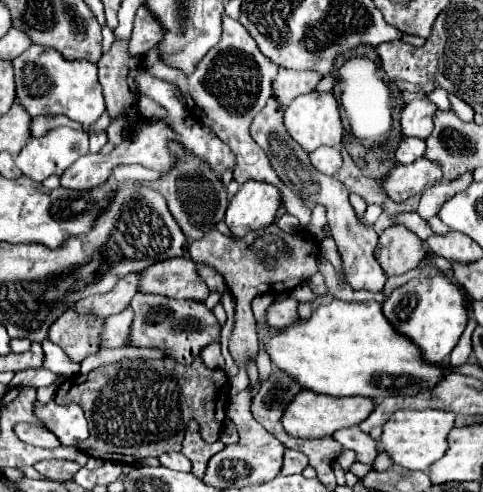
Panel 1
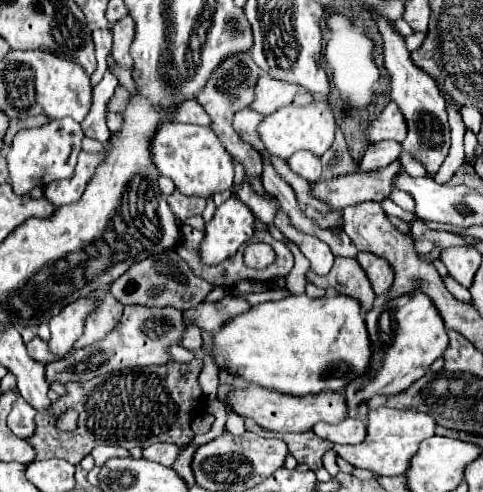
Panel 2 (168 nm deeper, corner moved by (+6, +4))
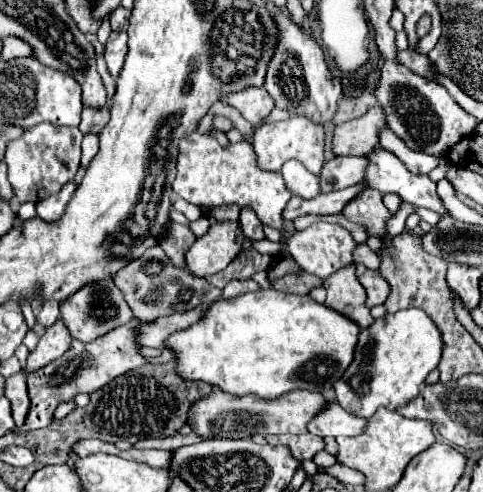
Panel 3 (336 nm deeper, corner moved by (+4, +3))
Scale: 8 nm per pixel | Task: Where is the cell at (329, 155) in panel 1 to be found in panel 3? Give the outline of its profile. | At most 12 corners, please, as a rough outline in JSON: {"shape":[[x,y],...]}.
{"shape":[[300,161],[280,169],[288,191],[300,199],[320,193],[318,177]]}

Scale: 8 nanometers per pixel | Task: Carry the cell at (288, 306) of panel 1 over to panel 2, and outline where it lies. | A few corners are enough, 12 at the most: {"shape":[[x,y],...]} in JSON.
{"shape":[[228,294],[186,310],[184,322],[214,332],[250,304]]}

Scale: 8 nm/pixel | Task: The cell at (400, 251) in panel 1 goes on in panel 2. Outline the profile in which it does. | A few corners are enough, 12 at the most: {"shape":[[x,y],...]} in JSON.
{"shape":[[358,252],[374,292],[386,294],[394,282],[390,262]]}

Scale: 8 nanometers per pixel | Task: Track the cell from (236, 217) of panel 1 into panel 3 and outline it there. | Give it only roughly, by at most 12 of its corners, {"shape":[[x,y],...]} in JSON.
{"shape":[[238,221],[214,223],[186,253],[186,271],[210,277],[240,253]]}

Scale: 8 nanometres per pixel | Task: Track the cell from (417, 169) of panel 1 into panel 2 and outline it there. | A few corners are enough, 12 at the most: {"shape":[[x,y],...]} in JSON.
{"shape":[[396,160],[370,174],[314,184],[314,196],[336,210],[390,196],[402,172]]}

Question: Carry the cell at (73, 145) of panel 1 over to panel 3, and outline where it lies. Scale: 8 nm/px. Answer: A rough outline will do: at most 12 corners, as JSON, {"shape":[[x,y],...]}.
{"shape":[[38,123],[4,161],[20,203],[58,193],[80,167],[78,127]]}

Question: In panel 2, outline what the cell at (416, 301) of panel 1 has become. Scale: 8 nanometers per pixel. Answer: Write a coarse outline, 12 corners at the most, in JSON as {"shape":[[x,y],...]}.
{"shape":[[424,292],[366,312],[372,362],[348,414],[414,384],[448,346]]}

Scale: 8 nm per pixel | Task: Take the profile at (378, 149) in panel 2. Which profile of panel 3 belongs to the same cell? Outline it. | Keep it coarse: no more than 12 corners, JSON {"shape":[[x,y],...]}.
{"shape":[[334,157],[320,173],[330,193],[364,179],[366,157]]}

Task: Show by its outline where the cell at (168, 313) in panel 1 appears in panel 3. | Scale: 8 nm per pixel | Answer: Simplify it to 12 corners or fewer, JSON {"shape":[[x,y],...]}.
{"shape":[[138,321],[72,341],[28,375],[22,427],[52,423],[60,403],[142,367]]}

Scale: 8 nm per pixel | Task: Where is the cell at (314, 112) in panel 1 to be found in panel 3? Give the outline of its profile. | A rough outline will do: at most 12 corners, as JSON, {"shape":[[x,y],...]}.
{"shape":[[306,117],[254,131],[258,167],[298,159],[320,175],[324,127]]}

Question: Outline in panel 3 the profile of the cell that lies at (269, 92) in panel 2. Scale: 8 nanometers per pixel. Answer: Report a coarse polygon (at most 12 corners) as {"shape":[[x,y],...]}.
{"shape":[[248,87],[226,97],[252,125],[274,109],[264,87]]}

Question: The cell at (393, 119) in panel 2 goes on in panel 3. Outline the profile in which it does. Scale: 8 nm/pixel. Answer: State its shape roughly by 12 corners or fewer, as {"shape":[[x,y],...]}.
{"shape":[[380,107],[338,123],[334,155],[368,155],[386,127]]}

